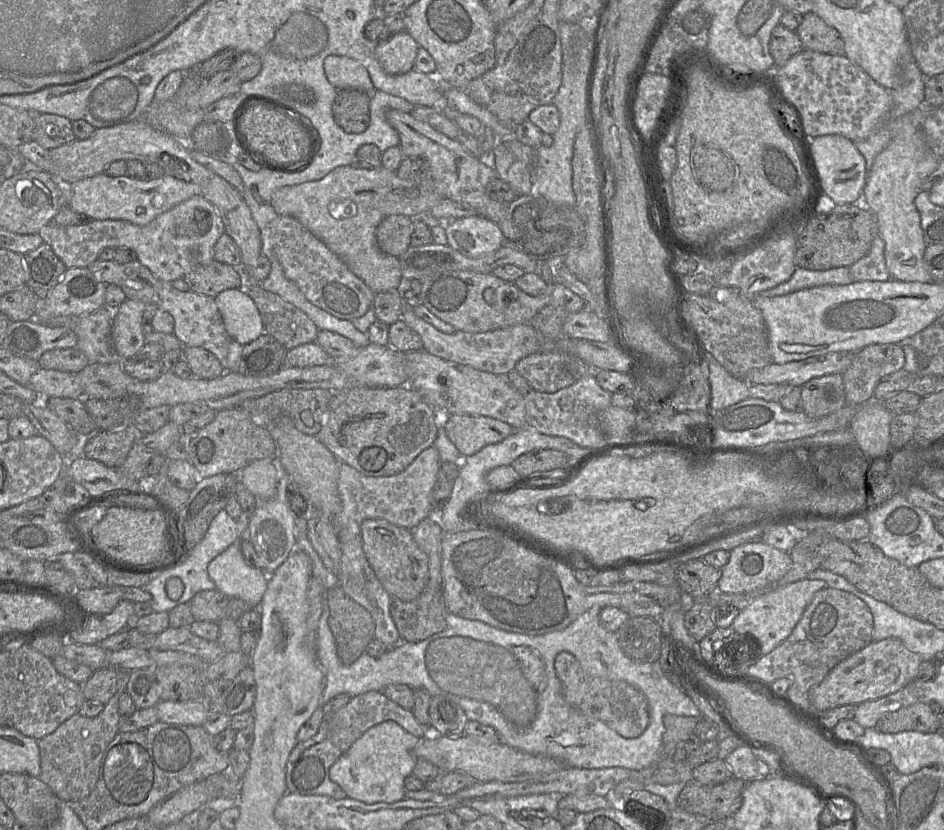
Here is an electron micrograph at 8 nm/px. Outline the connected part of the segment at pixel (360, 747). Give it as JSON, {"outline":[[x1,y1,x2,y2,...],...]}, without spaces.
{"outline":[[392,720,382,722,367,730,336,760,330,767,329,777,331,781,342,788,347,797,365,804,379,802,394,803,403,800,406,795,404,781,406,777,413,773,413,769,418,760,415,755,415,749,420,740,421,738,405,731,398,723]]}

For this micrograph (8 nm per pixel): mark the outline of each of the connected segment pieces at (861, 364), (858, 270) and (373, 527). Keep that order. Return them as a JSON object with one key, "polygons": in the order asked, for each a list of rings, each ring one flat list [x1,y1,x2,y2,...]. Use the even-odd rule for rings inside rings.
{"polygons":[[[872,344,851,354,851,364,842,373,847,405,859,407,873,399,878,382,905,364,899,344]],[[877,235,866,256,849,267,854,282,858,281,887,281,891,279,885,261,885,242]],[[366,519,360,526,362,550,384,590,392,597,404,602,416,599,428,585,428,559,426,554,414,541,410,530,384,519]]]}

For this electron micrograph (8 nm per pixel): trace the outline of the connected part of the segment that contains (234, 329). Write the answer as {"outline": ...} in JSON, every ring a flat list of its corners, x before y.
{"outline":[[241,289,224,290,214,300,227,332,242,346,256,340,264,332,254,301]]}

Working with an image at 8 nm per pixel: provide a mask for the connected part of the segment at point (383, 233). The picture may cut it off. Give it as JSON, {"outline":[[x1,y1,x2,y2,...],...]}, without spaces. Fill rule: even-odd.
{"outline":[[405,215,385,217,377,227,376,237,381,250,400,257,410,247,412,219]]}

